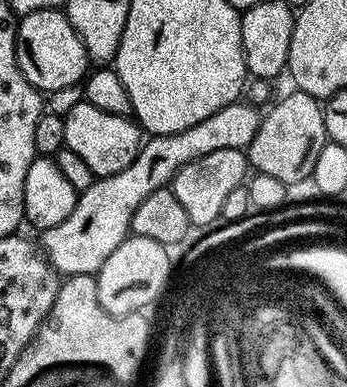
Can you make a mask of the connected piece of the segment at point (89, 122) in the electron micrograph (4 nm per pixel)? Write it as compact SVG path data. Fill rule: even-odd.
M83 102L72 106L72 110L64 119L65 147L76 150L76 154L84 158L88 170L92 170L95 177L120 174L120 170L132 166L136 154L142 149L143 129L129 115L108 114Z

